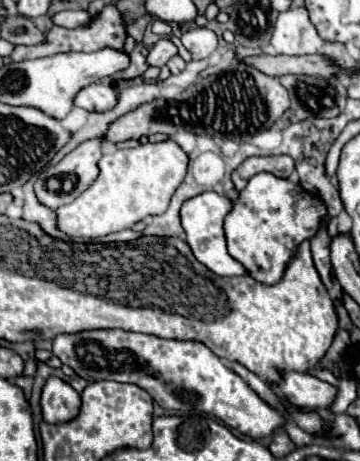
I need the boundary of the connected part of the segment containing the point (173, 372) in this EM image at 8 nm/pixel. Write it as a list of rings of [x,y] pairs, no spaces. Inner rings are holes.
[[[97,329],[75,335],[57,335],[53,339],[53,355],[89,383],[111,379],[139,385],[165,409],[211,413],[227,427],[233,427],[251,439],[269,437],[287,425],[281,411],[265,403],[203,343],[171,341],[121,329]]]

